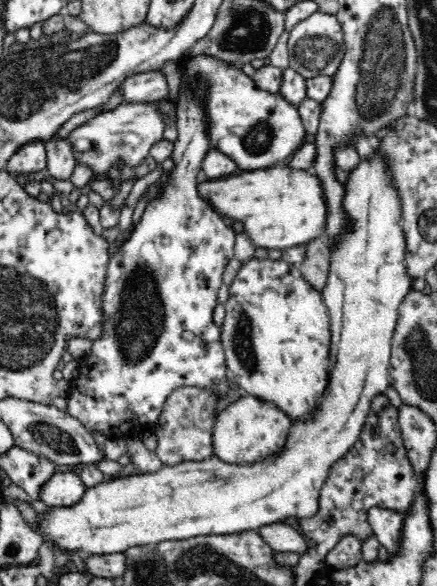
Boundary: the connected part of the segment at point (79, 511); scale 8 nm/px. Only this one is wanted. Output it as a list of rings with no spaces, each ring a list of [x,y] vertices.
[[[376,153],[375,157],[371,161],[366,161],[366,162],[360,162],[357,165],[357,168],[355,170],[352,170],[351,173],[351,178],[349,178],[349,181],[346,182],[346,195],[343,201],[343,209],[346,212],[346,216],[350,218],[350,231],[346,234],[343,235],[340,238],[340,241],[338,242],[338,245],[336,246],[336,249],[331,253],[331,260],[330,260],[330,271],[328,274],[328,279],[326,282],[326,285],[322,288],[320,293],[322,294],[322,298],[324,303],[326,304],[327,308],[327,313],[330,319],[330,334],[331,334],[331,344],[330,344],[330,362],[331,362],[331,372],[329,372],[329,388],[324,392],[320,407],[318,408],[318,411],[312,416],[312,421],[295,421],[292,423],[291,427],[291,436],[289,436],[289,440],[287,440],[287,444],[285,444],[285,448],[277,454],[275,457],[271,457],[270,459],[261,461],[261,462],[256,462],[253,463],[252,465],[233,465],[229,463],[224,463],[221,461],[221,459],[217,457],[209,457],[205,460],[202,461],[193,461],[193,462],[182,462],[181,464],[175,465],[175,466],[167,466],[167,465],[162,465],[157,472],[149,473],[149,474],[143,474],[141,473],[140,475],[128,475],[128,476],[123,476],[123,477],[117,477],[117,478],[106,478],[103,480],[101,483],[96,484],[93,487],[86,488],[85,494],[81,497],[81,500],[77,502],[77,504],[73,504],[73,506],[61,506],[61,507],[50,507],[48,510],[45,510],[43,512],[37,512],[37,515],[41,518],[41,521],[35,525],[29,524],[27,522],[27,525],[33,529],[33,531],[37,531],[39,535],[41,535],[41,539],[43,539],[44,542],[51,542],[52,544],[52,549],[57,549],[58,553],[67,553],[68,555],[72,556],[76,552],[82,552],[83,554],[87,554],[87,556],[91,555],[110,555],[110,554],[115,554],[115,553],[124,553],[127,548],[133,548],[133,547],[138,547],[138,546],[143,546],[143,545],[156,545],[159,544],[160,542],[163,541],[178,541],[178,540],[185,540],[188,538],[193,538],[193,537],[210,537],[213,535],[229,535],[229,534],[235,534],[235,533],[240,533],[243,531],[257,531],[259,527],[265,526],[267,524],[273,524],[281,521],[282,519],[286,519],[287,516],[290,518],[297,518],[297,519],[304,519],[304,518],[313,518],[316,516],[317,511],[319,510],[319,497],[320,497],[320,490],[321,487],[324,485],[324,482],[327,480],[329,470],[331,469],[331,466],[333,466],[334,462],[337,462],[340,458],[343,458],[345,454],[348,454],[349,450],[352,450],[352,447],[355,445],[355,442],[358,442],[360,438],[360,433],[363,430],[363,426],[365,424],[365,420],[367,418],[367,415],[369,414],[369,409],[371,406],[371,401],[373,398],[377,396],[377,394],[381,394],[381,392],[387,391],[387,388],[390,386],[390,381],[389,381],[389,368],[391,364],[391,350],[392,350],[392,340],[393,336],[395,336],[395,328],[397,325],[397,318],[398,318],[398,311],[401,306],[401,302],[405,299],[405,296],[409,294],[409,291],[412,290],[411,288],[411,282],[409,282],[409,275],[407,275],[407,267],[405,267],[405,237],[403,237],[403,229],[401,229],[401,225],[399,225],[399,222],[401,222],[401,207],[399,207],[399,195],[397,195],[397,189],[391,185],[391,179],[389,179],[389,175],[387,175],[387,169],[385,169],[385,166],[387,166],[387,163],[385,163],[385,159],[379,155],[379,153]]]

